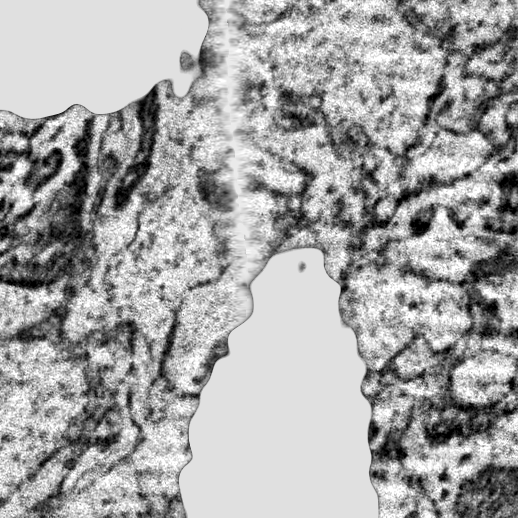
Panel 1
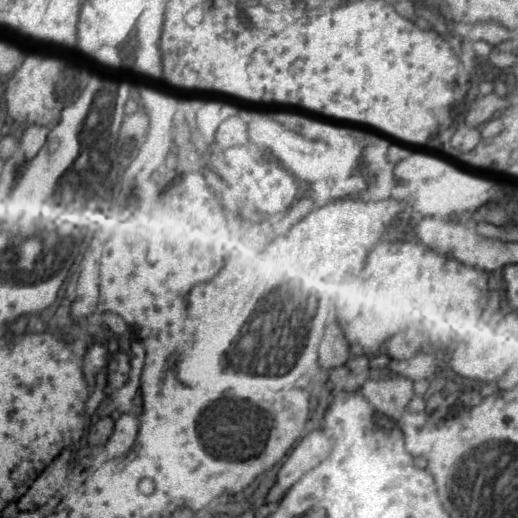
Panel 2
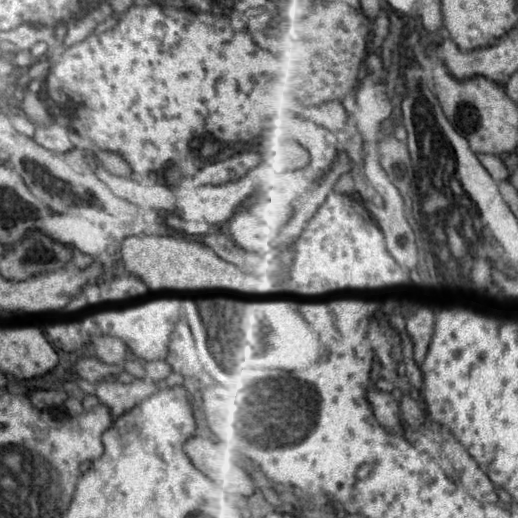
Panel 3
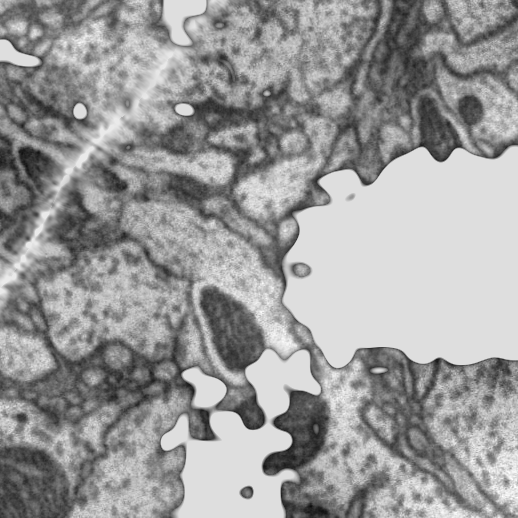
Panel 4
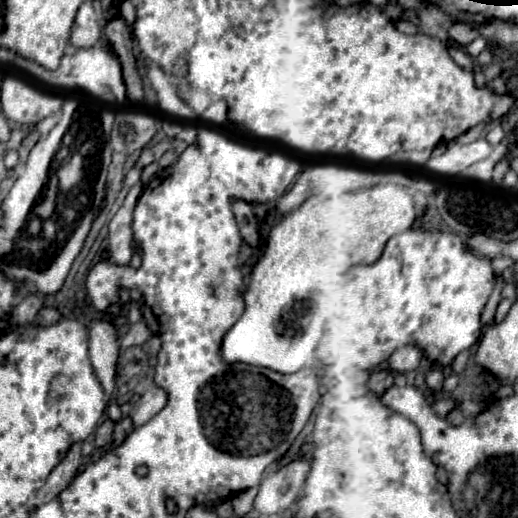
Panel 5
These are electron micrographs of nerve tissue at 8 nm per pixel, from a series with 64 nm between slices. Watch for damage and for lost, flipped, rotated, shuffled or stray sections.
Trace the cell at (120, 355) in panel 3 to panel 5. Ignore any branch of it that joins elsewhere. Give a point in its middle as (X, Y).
(405, 359)

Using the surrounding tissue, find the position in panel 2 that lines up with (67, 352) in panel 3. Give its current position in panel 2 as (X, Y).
(444, 353)

